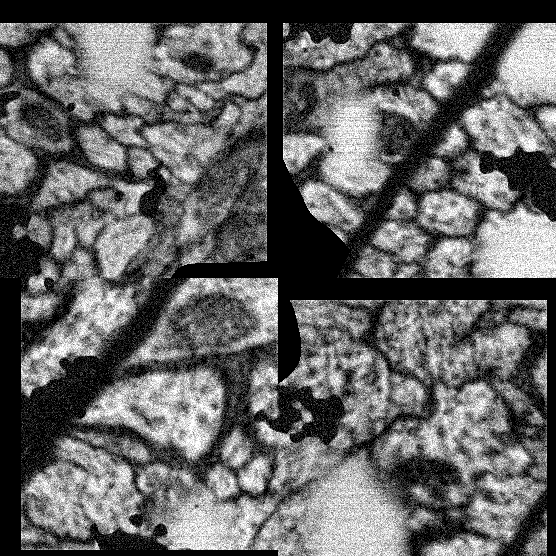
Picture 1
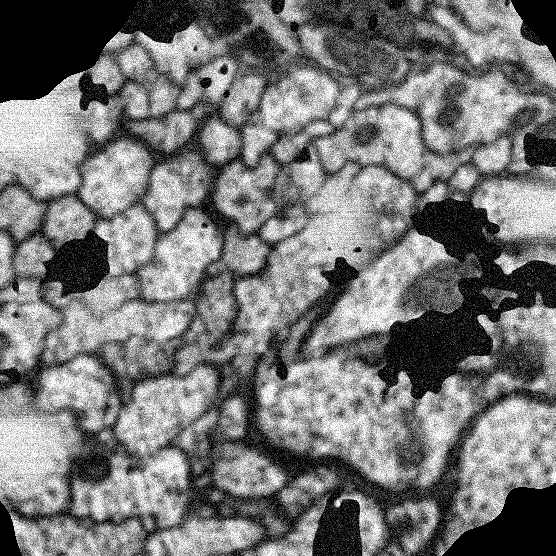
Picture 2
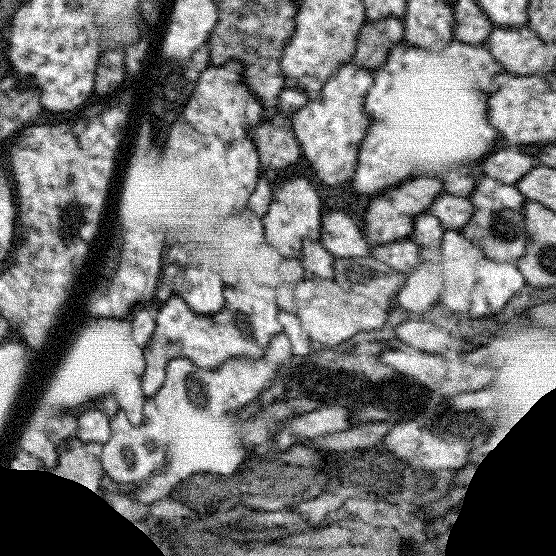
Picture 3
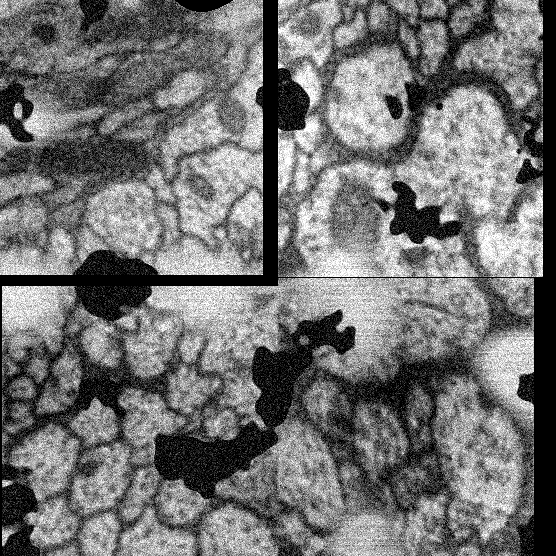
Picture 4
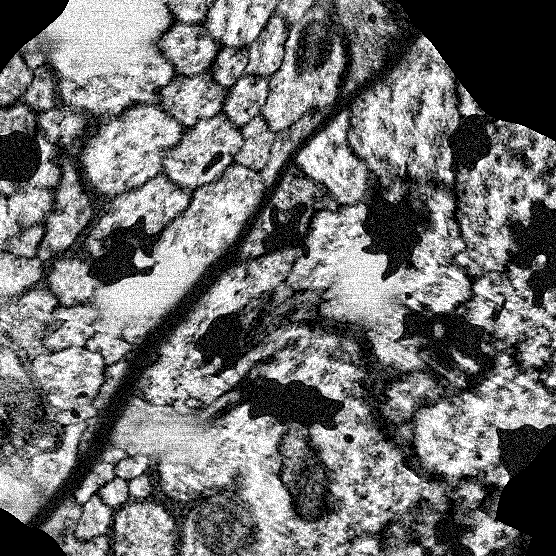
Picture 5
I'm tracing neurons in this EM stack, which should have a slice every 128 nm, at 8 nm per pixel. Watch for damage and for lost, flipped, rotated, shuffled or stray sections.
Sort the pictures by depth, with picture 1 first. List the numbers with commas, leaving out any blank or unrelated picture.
1, 5, 2, 4, 3

